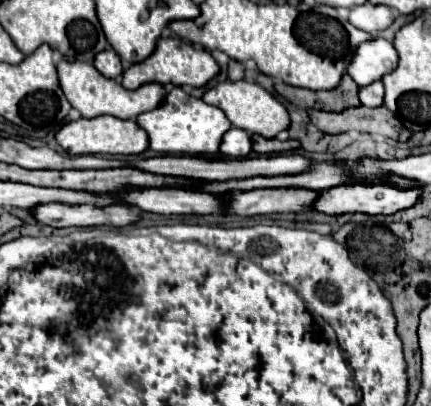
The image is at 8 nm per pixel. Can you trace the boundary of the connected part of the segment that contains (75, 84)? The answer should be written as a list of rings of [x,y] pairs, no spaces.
[[[61,60],[57,64],[57,74],[59,74],[59,84],[61,84],[63,94],[69,98],[71,106],[81,112],[83,118],[95,118],[95,116],[109,114],[109,116],[117,116],[121,120],[133,120],[139,114],[157,108],[165,98],[165,88],[161,84],[151,82],[137,90],[127,90],[119,82],[101,76],[91,64],[77,62],[77,60],[75,62]]]

